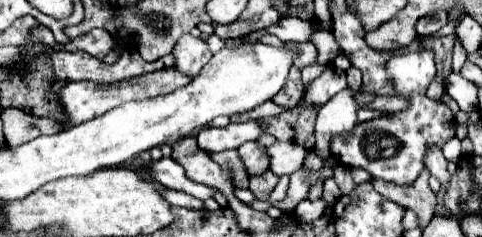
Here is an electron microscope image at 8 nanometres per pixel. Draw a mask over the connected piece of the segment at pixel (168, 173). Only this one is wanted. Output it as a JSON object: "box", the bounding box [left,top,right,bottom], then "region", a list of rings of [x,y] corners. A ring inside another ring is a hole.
{"box":[145,158,213,200],"region":[[[161,158],[157,162],[149,162],[145,166],[145,170],[163,186],[171,188],[171,190],[179,190],[179,192],[187,192],[195,198],[207,200],[213,198],[213,190],[195,182],[189,182],[189,178],[185,178],[185,172],[181,170],[181,166],[177,162],[173,162],[173,158]]]}

